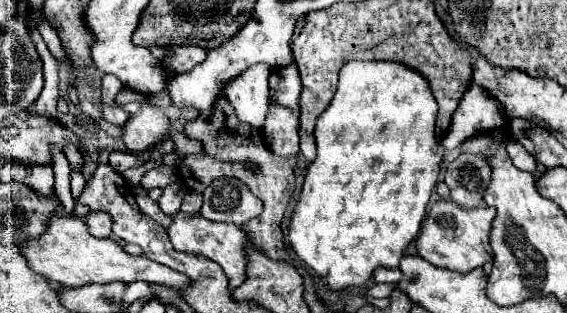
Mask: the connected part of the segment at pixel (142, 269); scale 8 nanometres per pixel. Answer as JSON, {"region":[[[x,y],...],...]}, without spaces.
{"region":[[[53,214],[45,232],[35,240],[23,242],[23,256],[31,270],[41,274],[43,278],[57,282],[65,288],[79,288],[85,284],[107,284],[107,282],[123,282],[131,284],[135,280],[143,280],[147,284],[161,284],[183,296],[191,280],[175,272],[163,264],[157,264],[145,256],[129,256],[121,244],[111,238],[95,238],[89,234],[89,228],[79,218],[67,218],[61,214]]]}

